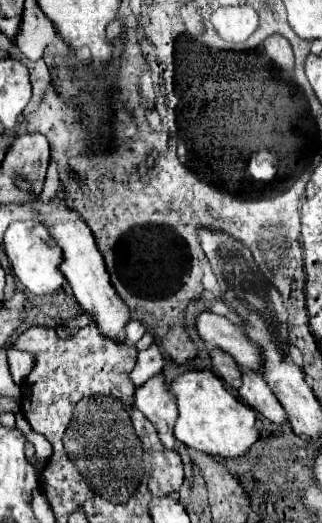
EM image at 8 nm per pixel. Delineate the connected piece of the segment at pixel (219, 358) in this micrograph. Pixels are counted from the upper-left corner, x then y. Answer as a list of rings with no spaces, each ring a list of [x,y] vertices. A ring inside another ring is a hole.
[[[214,349],[212,351],[212,363],[214,363],[214,369],[216,373],[224,379],[224,383],[232,389],[240,389],[240,373],[242,373],[242,367],[236,363],[236,359],[228,353],[224,353],[222,349]]]

